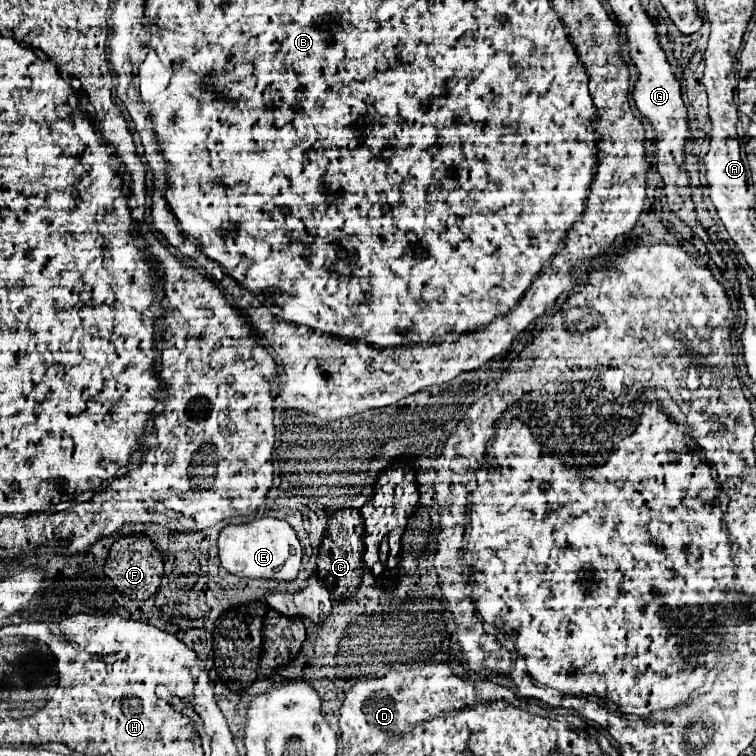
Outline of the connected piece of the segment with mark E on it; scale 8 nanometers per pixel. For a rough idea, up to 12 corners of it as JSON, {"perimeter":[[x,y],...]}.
{"perimeter":[[272,517],[224,527],[222,565],[248,579],[292,581],[302,547]]}

